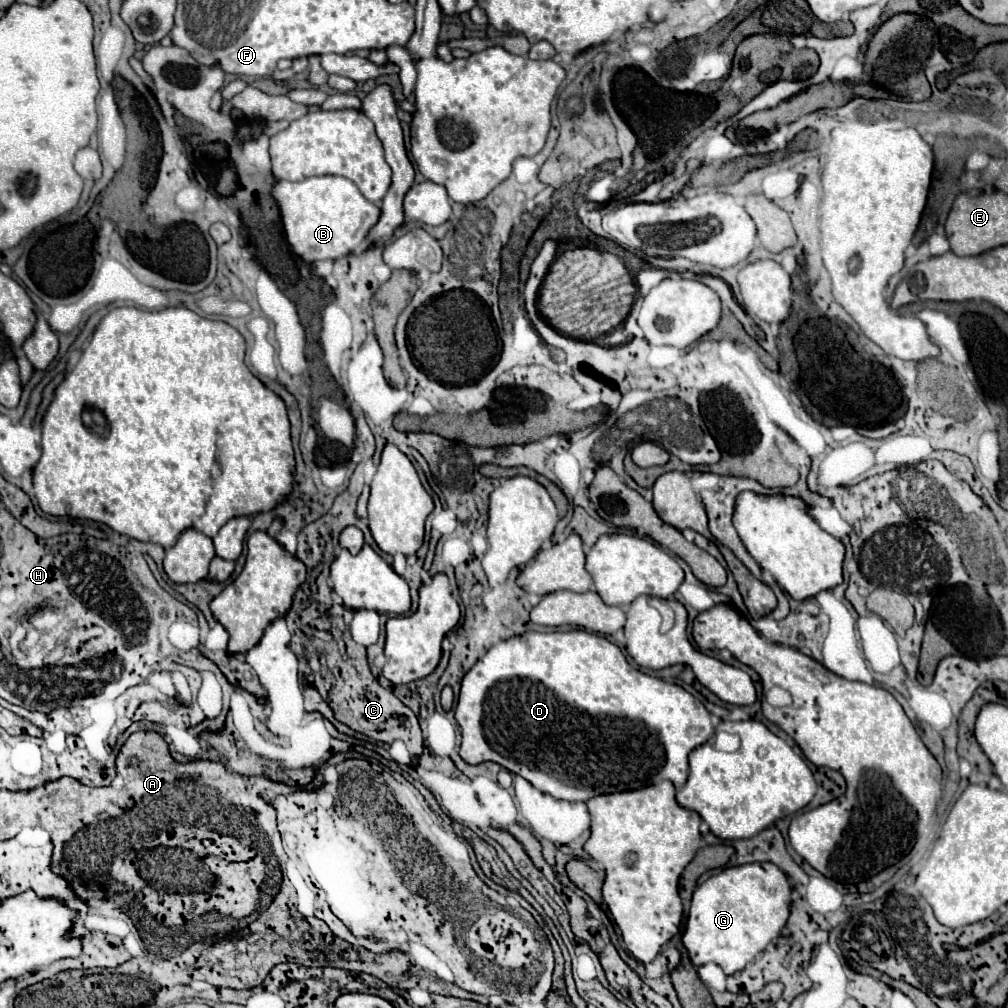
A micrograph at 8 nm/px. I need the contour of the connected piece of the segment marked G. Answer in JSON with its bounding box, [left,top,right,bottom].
[682,864,790,974]

